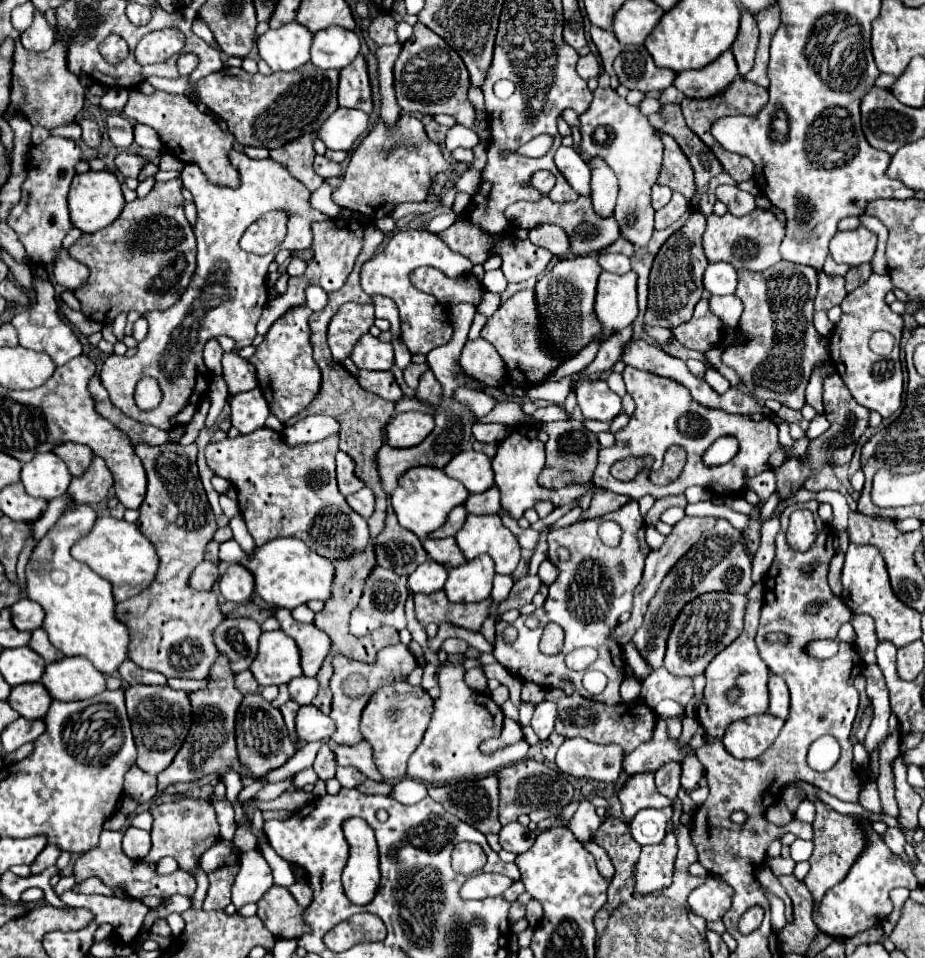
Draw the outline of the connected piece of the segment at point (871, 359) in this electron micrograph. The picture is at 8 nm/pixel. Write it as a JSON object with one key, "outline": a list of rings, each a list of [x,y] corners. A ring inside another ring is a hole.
{"outline":[[[871,274],[869,280],[847,294],[841,302],[843,316],[835,326],[835,332],[829,336],[829,356],[831,364],[843,378],[851,396],[865,408],[881,412],[883,418],[891,416],[901,406],[903,392],[903,372],[899,362],[899,342],[905,328],[903,316],[895,314],[883,300],[883,296],[893,288],[889,275]],[[877,330],[887,330],[897,338],[897,346],[889,356],[877,356],[869,348],[869,338]]]}

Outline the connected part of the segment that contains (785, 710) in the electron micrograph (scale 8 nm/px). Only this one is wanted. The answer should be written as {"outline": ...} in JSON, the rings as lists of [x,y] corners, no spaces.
{"outline":[[[769,674],[769,714],[787,718],[789,714],[789,690],[783,678]]]}

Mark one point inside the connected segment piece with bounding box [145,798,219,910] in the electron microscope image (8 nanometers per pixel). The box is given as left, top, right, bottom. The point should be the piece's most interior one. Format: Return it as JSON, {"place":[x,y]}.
{"place":[184,829]}

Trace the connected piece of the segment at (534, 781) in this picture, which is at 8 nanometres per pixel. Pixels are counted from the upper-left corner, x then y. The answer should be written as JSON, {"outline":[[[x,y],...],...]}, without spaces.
{"outline":[[[523,760],[513,766],[505,766],[497,772],[499,778],[499,820],[501,824],[515,822],[521,814],[529,814],[533,810],[551,810],[559,812],[573,798],[573,786],[567,782],[567,776],[561,774],[555,766]]]}

